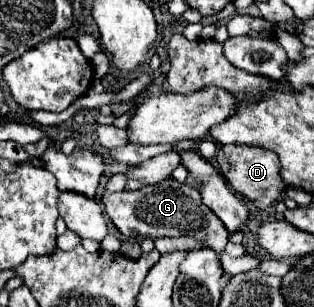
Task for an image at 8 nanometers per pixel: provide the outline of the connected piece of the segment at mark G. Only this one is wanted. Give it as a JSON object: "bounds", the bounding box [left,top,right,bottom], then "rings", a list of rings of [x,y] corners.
{"bounds":[103,178,229,254],"rings":[[[173,178],[161,182],[159,186],[145,186],[143,190],[137,192],[115,192],[103,194],[103,206],[105,206],[105,214],[111,218],[111,222],[115,224],[115,228],[125,236],[125,238],[163,238],[163,236],[191,236],[197,238],[201,242],[205,242],[207,246],[211,246],[217,254],[221,254],[225,250],[225,244],[229,240],[229,232],[223,226],[223,222],[219,222],[219,218],[215,214],[211,214],[211,210],[207,210],[201,204],[199,192],[187,184],[179,184]]]}

